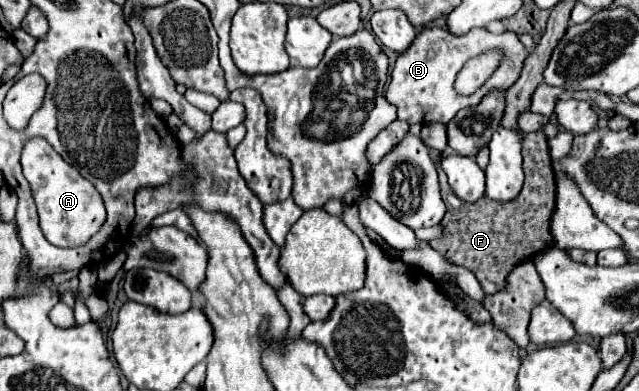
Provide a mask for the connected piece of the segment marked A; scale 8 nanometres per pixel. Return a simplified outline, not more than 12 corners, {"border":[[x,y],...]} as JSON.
{"border":[[45,139],[20,162],[45,239],[85,245],[105,223],[93,183]]}

